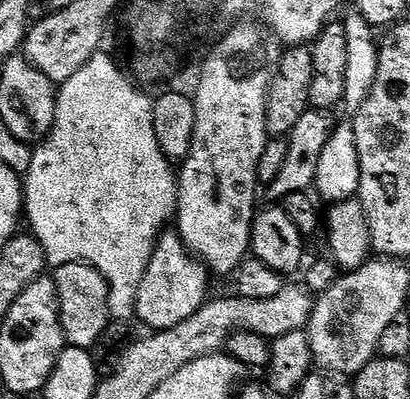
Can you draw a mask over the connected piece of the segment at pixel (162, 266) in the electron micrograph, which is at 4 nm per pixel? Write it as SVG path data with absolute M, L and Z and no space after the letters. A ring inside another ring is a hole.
M172 229L165 230L150 257L150 265L142 277L142 285L138 285L135 318L141 319L152 333L182 325L182 321L194 317L194 313L198 313L198 309L202 309L208 302L208 279L210 280L208 268L190 254L179 234Z

